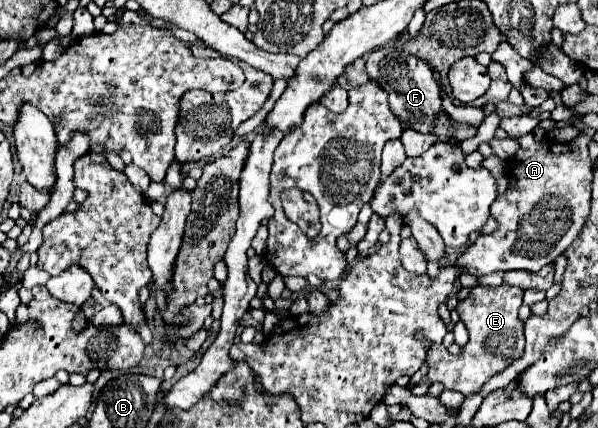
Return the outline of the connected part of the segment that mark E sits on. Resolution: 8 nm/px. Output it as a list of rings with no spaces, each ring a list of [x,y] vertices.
[[[506,283],[500,287],[484,287],[484,285],[474,287],[456,307],[460,319],[466,323],[466,327],[470,331],[470,341],[466,343],[462,355],[450,355],[442,343],[430,345],[426,349],[428,381],[442,383],[446,389],[454,389],[454,391],[460,391],[464,397],[470,397],[470,395],[478,393],[488,379],[492,379],[494,375],[498,375],[500,371],[510,367],[518,357],[522,357],[522,353],[524,353],[524,321],[518,317],[518,309],[522,307],[522,295],[524,295],[524,291],[520,291],[520,287],[512,287]]]

